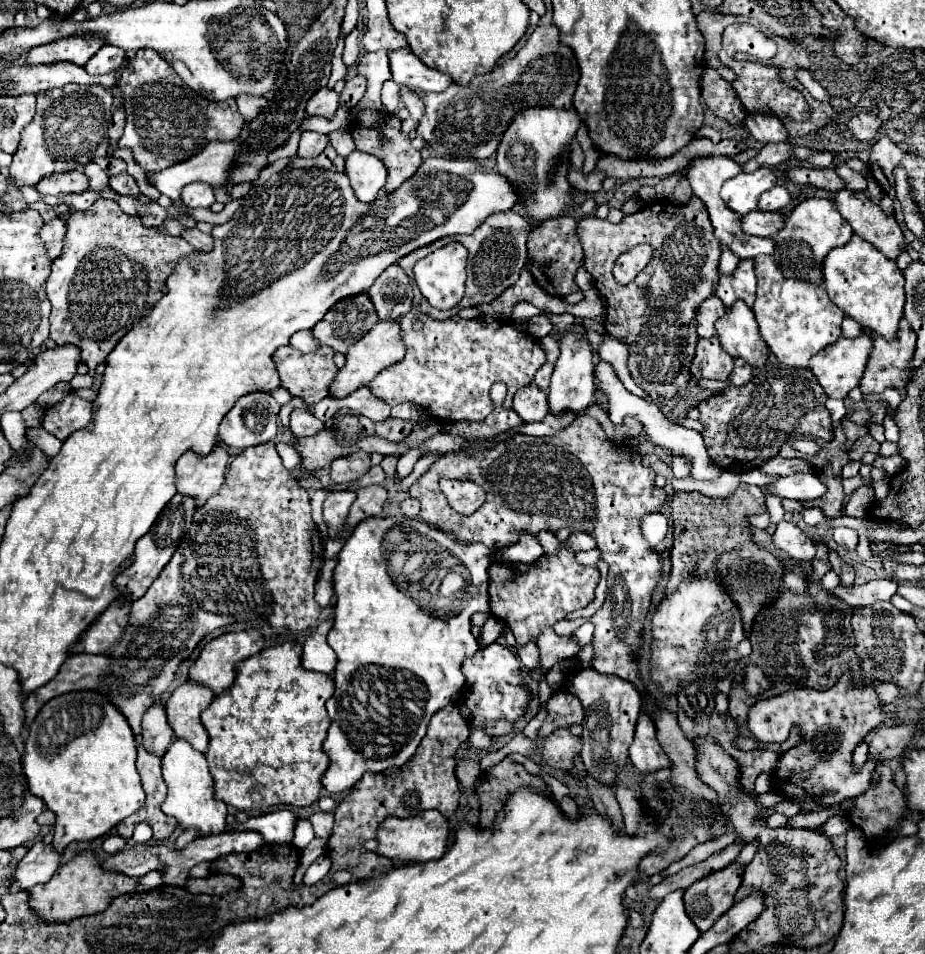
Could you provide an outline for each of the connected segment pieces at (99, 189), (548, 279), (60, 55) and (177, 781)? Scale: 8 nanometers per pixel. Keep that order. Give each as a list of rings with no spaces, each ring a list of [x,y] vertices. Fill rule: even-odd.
[[[89,163],[89,165],[83,169],[83,173],[89,177],[89,187],[91,187],[93,193],[101,195],[105,189],[111,187],[111,185],[109,185],[109,177],[105,175],[105,171],[103,171],[97,163]]]
[[[565,215],[565,217],[557,217],[551,221],[545,221],[543,225],[535,227],[533,233],[529,235],[527,247],[529,247],[529,271],[535,279],[537,285],[541,285],[543,291],[547,291],[549,295],[555,297],[563,297],[569,293],[577,293],[579,287],[575,285],[575,271],[581,267],[583,261],[583,249],[581,243],[575,235],[577,223],[573,217]],[[543,275],[543,279],[541,279]]]
[[[67,37],[63,41],[53,41],[51,45],[31,49],[27,53],[27,65],[71,61],[83,67],[87,59],[99,51],[101,45],[103,41],[95,41],[95,37]]]
[[[175,741],[171,749],[165,753],[163,761],[163,779],[169,787],[167,799],[161,809],[165,815],[177,819],[183,829],[199,829],[201,835],[223,833],[227,827],[227,805],[223,801],[213,799],[213,777],[209,773],[209,765],[203,753],[187,745],[185,741]]]

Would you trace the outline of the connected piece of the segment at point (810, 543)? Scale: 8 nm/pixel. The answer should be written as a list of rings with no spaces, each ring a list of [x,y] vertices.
[[[781,521],[773,535],[773,543],[795,561],[811,561],[815,557],[815,541],[793,523]]]

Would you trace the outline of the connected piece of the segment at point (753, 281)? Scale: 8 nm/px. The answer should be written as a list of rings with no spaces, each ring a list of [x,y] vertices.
[[[743,259],[733,275],[721,275],[715,295],[727,305],[735,305],[735,301],[745,301],[749,307],[755,301],[755,289],[757,289],[757,277],[755,277],[755,261]]]

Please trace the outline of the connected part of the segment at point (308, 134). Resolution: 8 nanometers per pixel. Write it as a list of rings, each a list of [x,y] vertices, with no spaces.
[[[305,131],[301,135],[297,155],[299,157],[317,157],[325,147],[327,147],[327,135],[313,133],[313,131]]]

